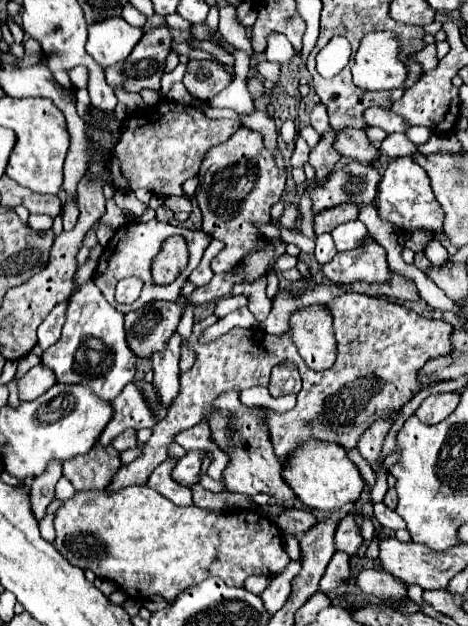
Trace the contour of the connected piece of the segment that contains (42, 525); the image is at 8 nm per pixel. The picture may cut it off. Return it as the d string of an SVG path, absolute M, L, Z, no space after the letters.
M53 500L53 504L51 504L51 508L49 508L49 512L47 512L47 516L45 516L45 520L43 522L39 522L39 530L41 530L41 536L47 540L47 542L53 542L55 540L55 528L53 526L53 514L55 514L55 508L59 506L59 502L61 500Z

